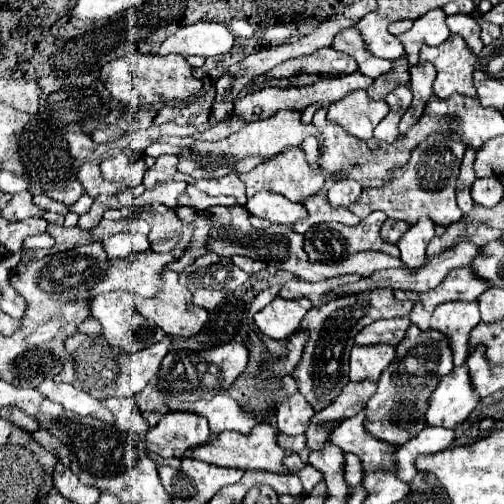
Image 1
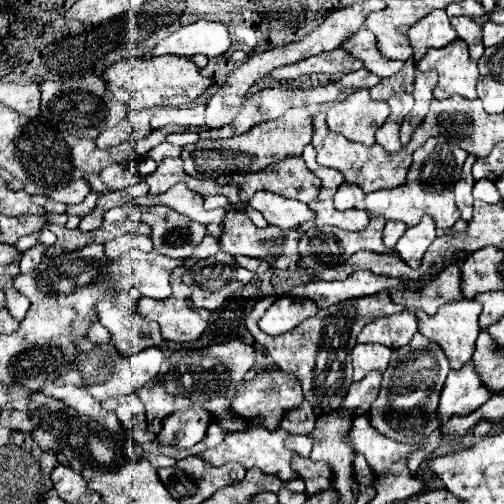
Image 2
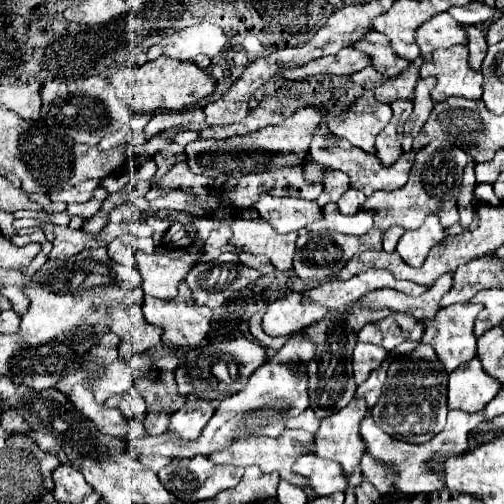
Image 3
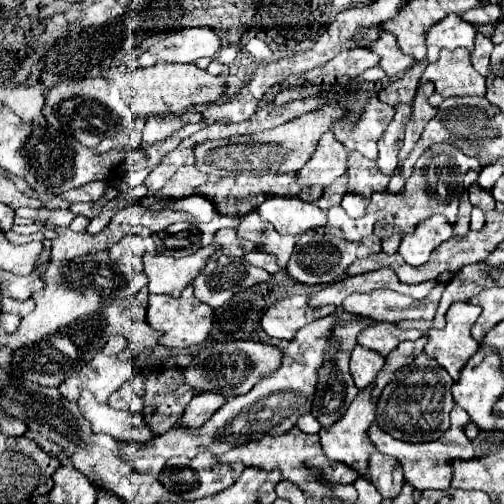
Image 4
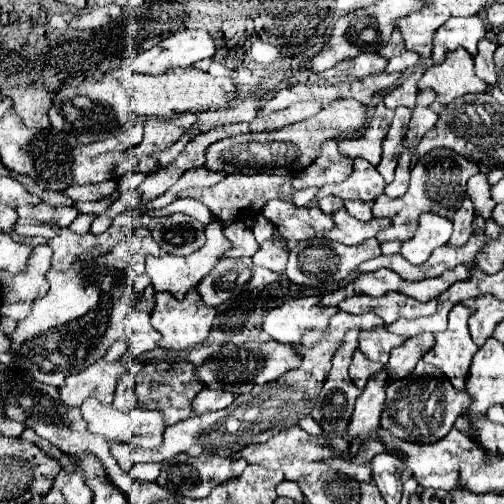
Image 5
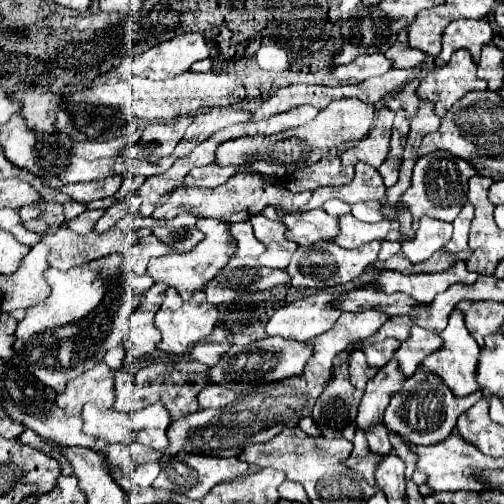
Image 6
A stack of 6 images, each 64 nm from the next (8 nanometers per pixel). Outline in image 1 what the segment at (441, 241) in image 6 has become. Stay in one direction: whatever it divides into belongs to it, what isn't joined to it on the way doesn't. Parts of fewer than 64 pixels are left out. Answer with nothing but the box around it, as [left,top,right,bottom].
[398,216,434,268]

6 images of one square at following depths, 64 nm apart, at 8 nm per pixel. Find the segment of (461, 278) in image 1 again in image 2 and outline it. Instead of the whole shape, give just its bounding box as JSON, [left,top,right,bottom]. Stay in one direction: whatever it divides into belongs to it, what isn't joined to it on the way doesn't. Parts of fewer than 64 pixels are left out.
[390,264,462,316]

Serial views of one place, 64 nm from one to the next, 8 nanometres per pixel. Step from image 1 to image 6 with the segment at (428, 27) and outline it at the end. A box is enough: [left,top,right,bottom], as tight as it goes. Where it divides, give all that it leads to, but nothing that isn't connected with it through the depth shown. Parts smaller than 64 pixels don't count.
[438,20,494,62]

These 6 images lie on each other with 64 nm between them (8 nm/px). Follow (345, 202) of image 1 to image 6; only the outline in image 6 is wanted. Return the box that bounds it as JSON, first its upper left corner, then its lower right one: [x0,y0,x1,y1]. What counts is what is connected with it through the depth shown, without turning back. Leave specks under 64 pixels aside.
[352,202,384,222]

